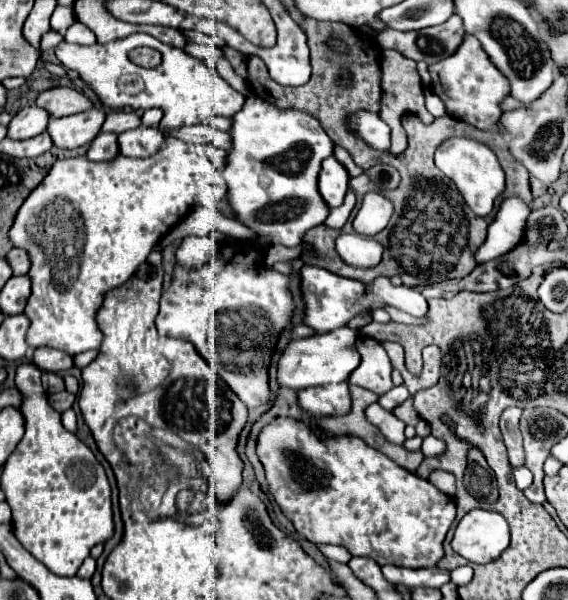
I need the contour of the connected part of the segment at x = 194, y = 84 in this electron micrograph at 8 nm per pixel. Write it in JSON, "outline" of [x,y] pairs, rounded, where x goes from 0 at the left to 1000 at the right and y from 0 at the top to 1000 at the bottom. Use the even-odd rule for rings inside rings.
{"outline":[[[236,55],[229,62],[194,68],[187,75],[123,75],[109,68],[99,78],[99,95],[102,102],[116,112],[127,115],[141,125],[148,142],[162,148],[173,162],[173,168],[183,178],[194,182],[268,182],[278,178],[285,182],[287,197],[282,208],[287,215],[312,215],[320,208],[345,208],[345,205],[363,205],[377,192],[391,195],[412,195],[430,168],[430,158],[412,152],[387,125],[380,115],[370,115],[359,108],[352,98],[342,98],[327,92],[320,82],[289,75],[278,65],[254,58],[254,55]],[[239,78],[275,78],[285,88],[285,108],[275,115],[250,115],[236,108],[225,98],[225,88]],[[342,112],[356,112],[349,125],[342,125]]]}

